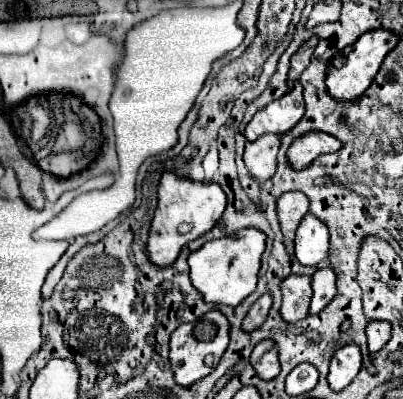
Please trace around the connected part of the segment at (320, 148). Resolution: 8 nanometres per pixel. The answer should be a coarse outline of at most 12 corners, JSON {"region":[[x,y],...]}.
{"region":[[327,132],[293,140],[287,158],[295,170],[343,146]]}

